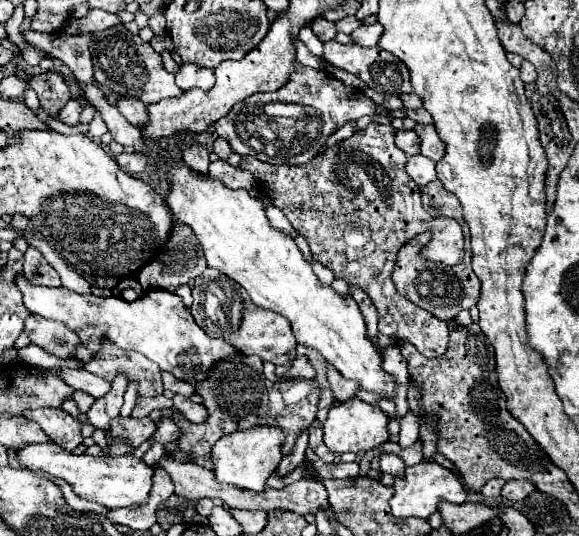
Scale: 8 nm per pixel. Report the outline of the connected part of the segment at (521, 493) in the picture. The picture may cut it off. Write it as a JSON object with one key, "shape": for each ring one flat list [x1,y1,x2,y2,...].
{"shape":[[519,479,519,481,507,481,503,485,503,499,509,499,509,501,523,501,529,493,533,493,537,487,531,483,531,481,525,481,525,479]]}

